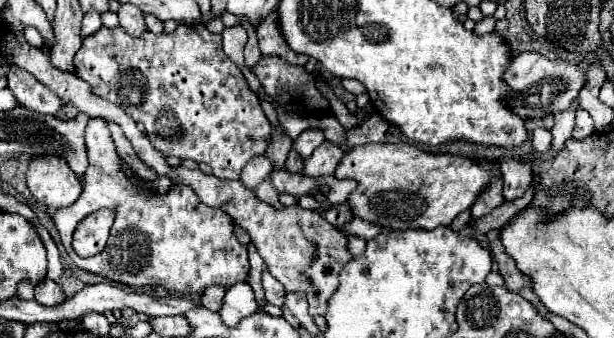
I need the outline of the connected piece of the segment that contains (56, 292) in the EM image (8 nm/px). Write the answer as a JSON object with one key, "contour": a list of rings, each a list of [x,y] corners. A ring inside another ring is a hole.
{"contour":[[[45,278],[43,282],[39,282],[35,286],[35,302],[43,304],[43,306],[59,306],[67,300],[67,294],[63,292],[63,288],[53,282],[51,278]]]}

